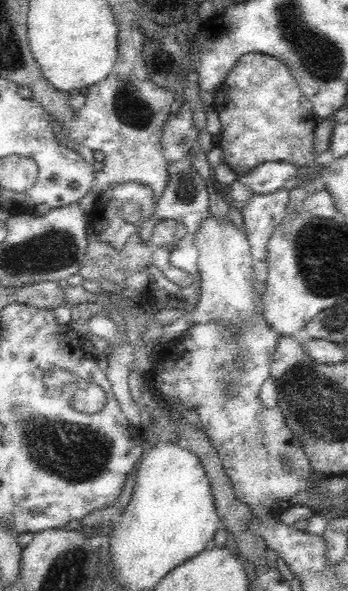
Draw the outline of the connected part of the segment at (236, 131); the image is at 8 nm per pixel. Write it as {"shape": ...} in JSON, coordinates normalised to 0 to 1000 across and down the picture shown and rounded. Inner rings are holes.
{"shape":[[[730,88],[701,91],[612,156],[609,179],[635,208],[624,245],[635,249],[641,272],[678,293],[684,303],[716,286],[759,274],[816,272],[856,283],[917,279],[902,254],[914,198],[902,195],[894,171],[868,157],[839,117],[819,107],[770,91]]]}

